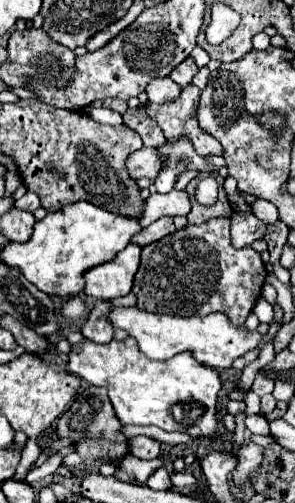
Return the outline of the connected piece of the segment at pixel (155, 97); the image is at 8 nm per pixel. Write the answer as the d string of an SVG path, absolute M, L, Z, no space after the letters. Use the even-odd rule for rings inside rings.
M164 77L164 79L152 79L146 87L146 93L148 93L148 101L150 103L166 103L166 101L172 101L180 95L180 87L170 79L170 77Z

